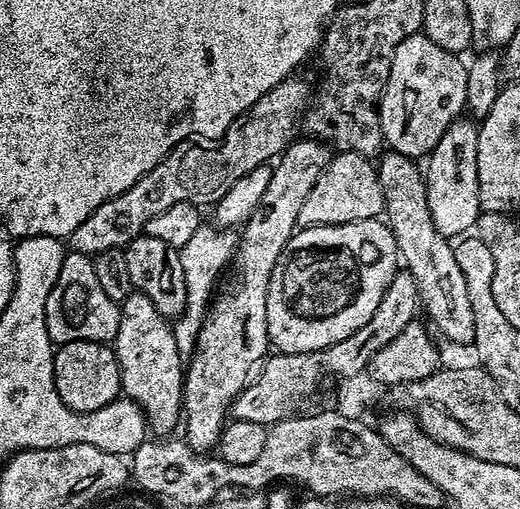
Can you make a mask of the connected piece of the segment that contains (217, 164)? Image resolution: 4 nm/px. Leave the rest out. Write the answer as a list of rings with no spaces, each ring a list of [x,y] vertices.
[[[290,77],[270,88],[262,100],[238,116],[222,137],[211,144],[201,144],[196,140],[178,143],[157,166],[146,172],[146,176],[126,188],[126,192],[106,200],[106,204],[90,212],[90,216],[86,216],[86,220],[82,220],[82,224],[78,224],[70,235],[71,249],[95,256],[126,247],[144,233],[144,225],[153,216],[166,212],[166,208],[179,202],[189,202],[201,208],[215,207],[231,186],[242,180],[242,176],[279,158],[297,137],[304,111],[314,97],[314,86],[300,77]]]

